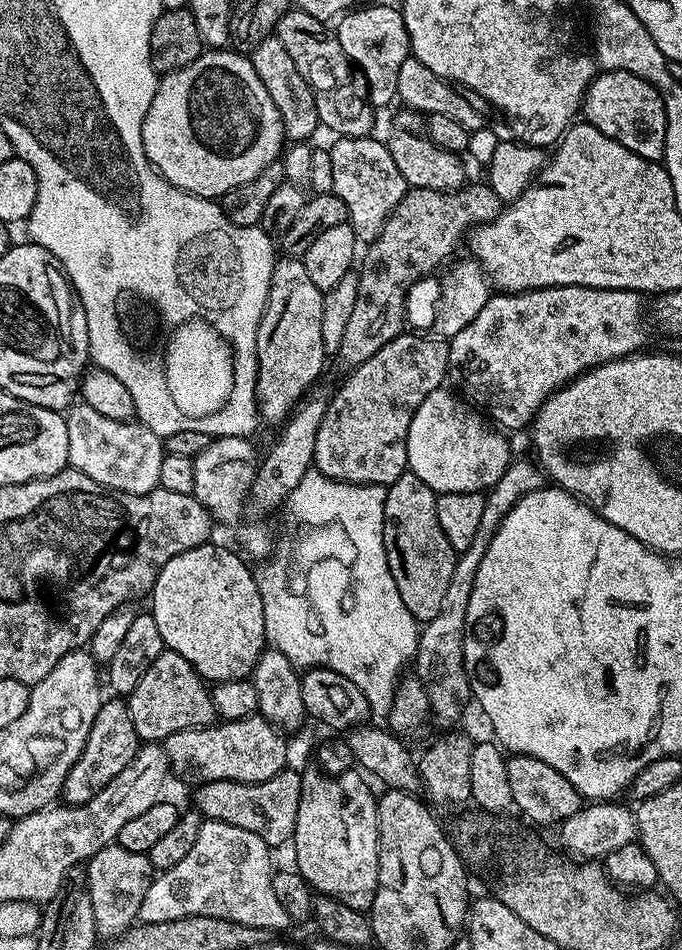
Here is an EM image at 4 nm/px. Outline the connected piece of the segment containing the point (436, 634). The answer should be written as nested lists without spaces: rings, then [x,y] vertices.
[[[517,459],[509,463],[508,469],[494,487],[489,488],[484,497],[482,522],[478,525],[478,534],[474,534],[474,542],[468,549],[459,553],[454,566],[454,578],[450,578],[450,586],[446,590],[442,606],[438,614],[430,618],[420,629],[420,641],[416,647],[414,675],[420,679],[426,690],[428,710],[433,721],[444,726],[452,726],[456,719],[468,708],[468,700],[473,699],[472,687],[464,669],[464,627],[466,626],[466,606],[470,606],[470,590],[474,590],[474,574],[478,574],[478,566],[502,522],[502,518],[526,494],[545,487],[546,477],[535,463]]]

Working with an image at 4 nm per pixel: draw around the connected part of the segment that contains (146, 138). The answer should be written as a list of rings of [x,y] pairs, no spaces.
[[[205,50],[200,53],[199,58],[190,62],[190,66],[182,66],[177,72],[161,75],[156,86],[154,102],[150,102],[150,110],[146,110],[146,118],[142,122],[142,146],[146,150],[146,158],[149,164],[173,186],[186,190],[195,196],[223,198],[227,192],[234,190],[234,186],[242,186],[242,182],[250,182],[250,178],[258,178],[258,174],[262,174],[262,170],[266,170],[266,166],[270,166],[270,162],[281,159],[286,148],[284,123],[278,114],[278,106],[274,106],[274,100],[267,93],[266,86],[262,86],[262,78],[258,78],[251,59],[239,51],[228,51]]]

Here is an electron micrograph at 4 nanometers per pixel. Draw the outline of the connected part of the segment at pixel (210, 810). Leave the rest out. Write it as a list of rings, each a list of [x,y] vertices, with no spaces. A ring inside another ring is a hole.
[[[285,770],[266,782],[247,784],[246,782],[206,782],[195,789],[195,811],[204,820],[230,822],[230,826],[239,826],[242,830],[250,830],[250,834],[258,834],[270,846],[287,845],[296,833],[298,822],[298,802],[302,794],[301,773]]]

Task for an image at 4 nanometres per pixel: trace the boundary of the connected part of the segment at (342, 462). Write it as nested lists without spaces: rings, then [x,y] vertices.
[[[425,334],[425,336],[404,335],[396,335],[390,342],[386,342],[386,346],[382,346],[382,350],[378,350],[378,354],[366,358],[366,362],[362,362],[358,367],[351,369],[345,375],[348,377],[345,378],[344,385],[336,393],[331,393],[328,401],[328,409],[322,418],[322,426],[318,426],[318,439],[314,441],[314,458],[312,459],[315,471],[320,472],[323,476],[328,476],[331,480],[341,480],[347,484],[382,484],[387,486],[393,484],[408,468],[410,422],[414,418],[414,410],[418,410],[418,406],[422,406],[426,394],[430,394],[435,388],[441,387],[445,383],[448,375],[448,340],[444,338],[433,338],[428,334]]]

